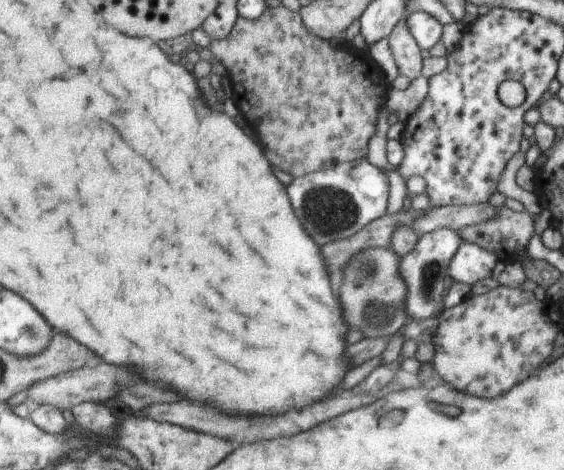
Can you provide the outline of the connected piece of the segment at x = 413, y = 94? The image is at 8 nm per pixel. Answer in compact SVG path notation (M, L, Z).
M422 74L410 81L406 90L394 90L388 88L385 102L388 113L396 113L397 120L404 122L408 115L415 112L422 100L426 98L428 78Z

